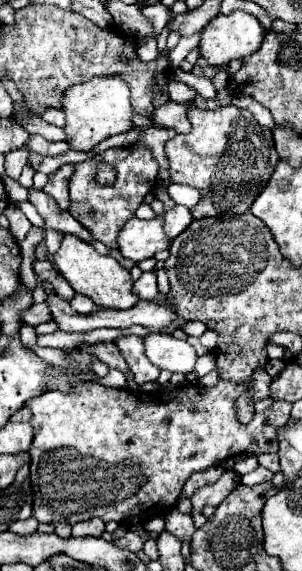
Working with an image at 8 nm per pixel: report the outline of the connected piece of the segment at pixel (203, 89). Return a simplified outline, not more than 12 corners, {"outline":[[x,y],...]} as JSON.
{"outline":[[180,68],[169,72],[168,79],[186,83],[205,99],[218,92],[211,79]]}

